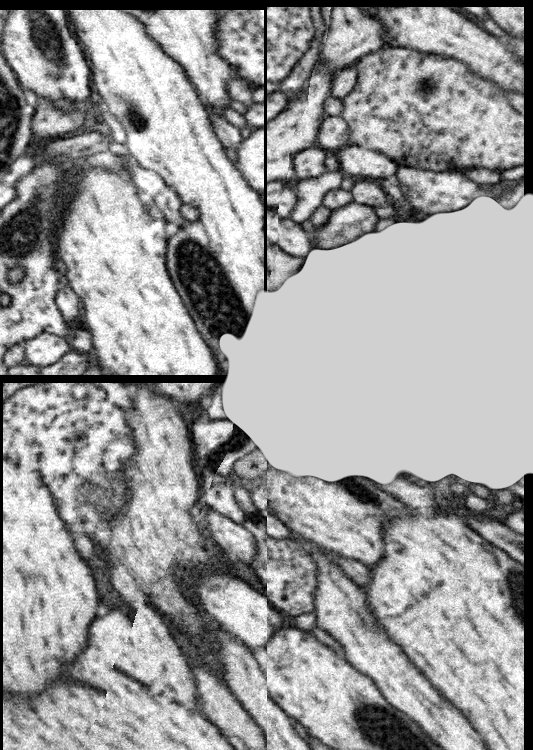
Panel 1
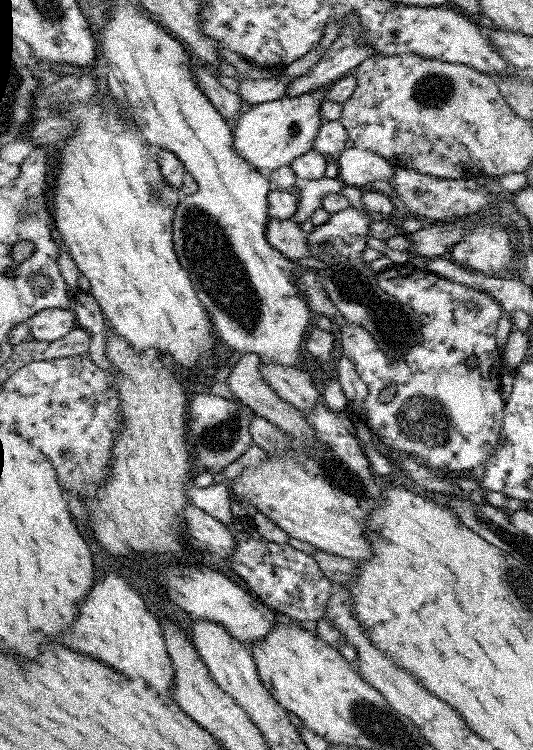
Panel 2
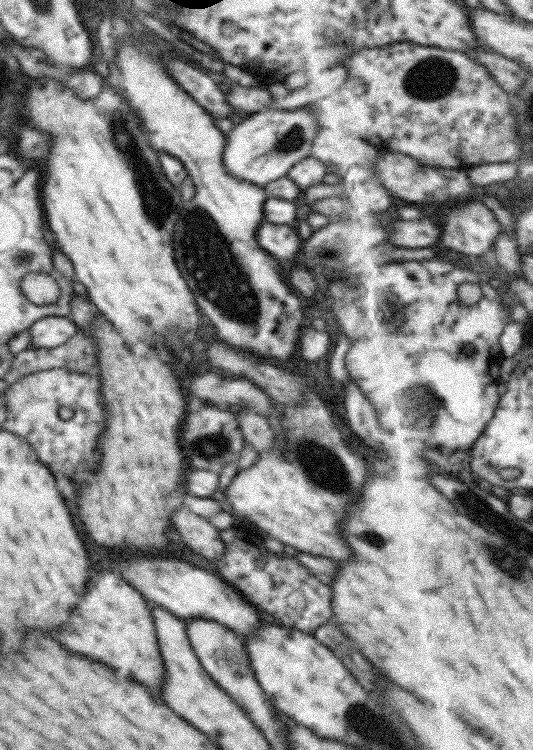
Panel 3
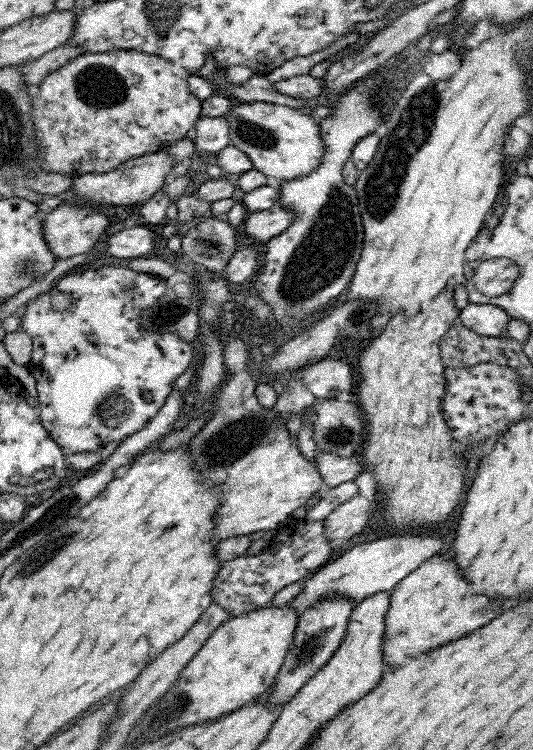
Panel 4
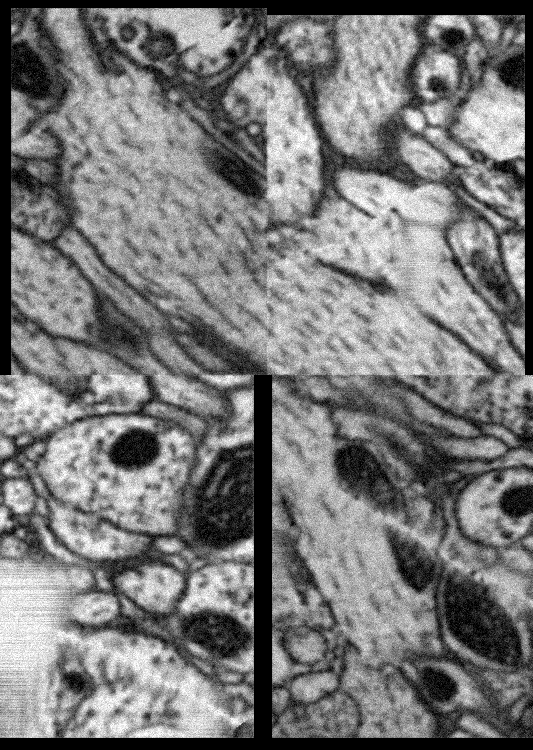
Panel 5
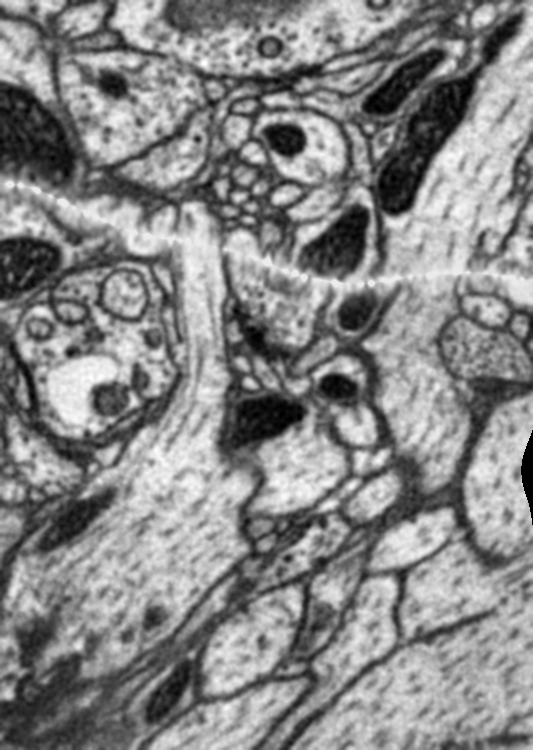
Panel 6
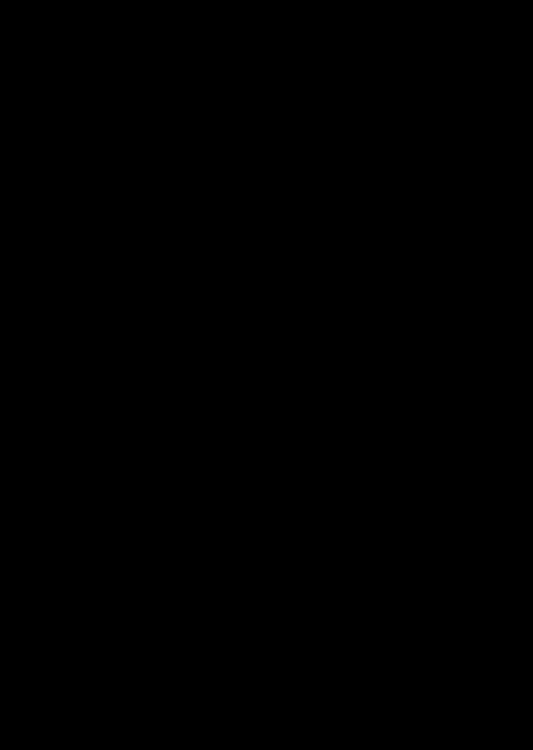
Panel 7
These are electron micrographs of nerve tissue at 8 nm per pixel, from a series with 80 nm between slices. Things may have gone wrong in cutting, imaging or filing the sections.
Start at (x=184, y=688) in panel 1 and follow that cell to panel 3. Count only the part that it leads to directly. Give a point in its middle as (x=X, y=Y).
(x=113, y=623)

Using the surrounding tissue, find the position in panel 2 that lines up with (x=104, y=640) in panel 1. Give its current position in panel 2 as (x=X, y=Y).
(x=106, y=620)

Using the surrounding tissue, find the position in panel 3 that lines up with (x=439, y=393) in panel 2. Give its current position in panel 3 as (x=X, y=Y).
(x=437, y=384)

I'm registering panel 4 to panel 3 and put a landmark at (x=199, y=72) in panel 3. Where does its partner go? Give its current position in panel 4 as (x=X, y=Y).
(x=335, y=63)

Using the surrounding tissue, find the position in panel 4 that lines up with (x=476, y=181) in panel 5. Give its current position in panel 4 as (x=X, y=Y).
(x=330, y=543)

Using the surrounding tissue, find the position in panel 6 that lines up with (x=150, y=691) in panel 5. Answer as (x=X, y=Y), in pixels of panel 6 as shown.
(x=93, y=322)

